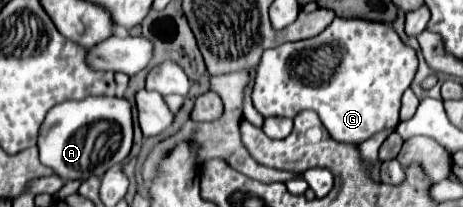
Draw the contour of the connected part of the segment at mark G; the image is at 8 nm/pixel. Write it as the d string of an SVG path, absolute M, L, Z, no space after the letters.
M336 17L320 35L284 43L262 55L252 103L262 117L294 119L300 111L316 111L336 141L360 145L372 135L398 125L400 97L414 81L416 71L416 51L404 45L390 25Z

